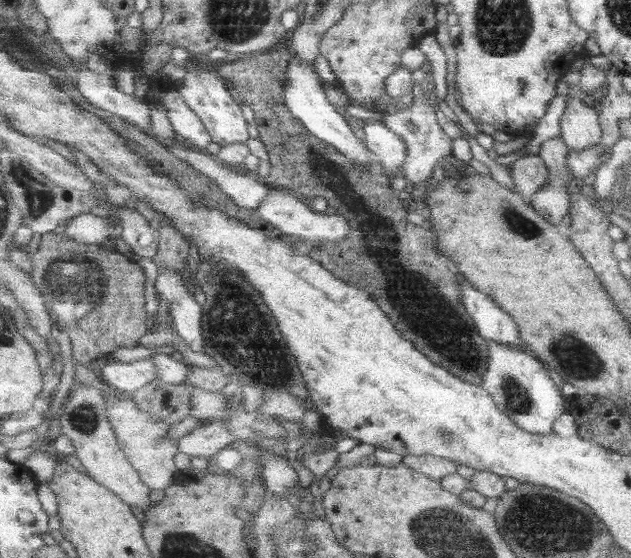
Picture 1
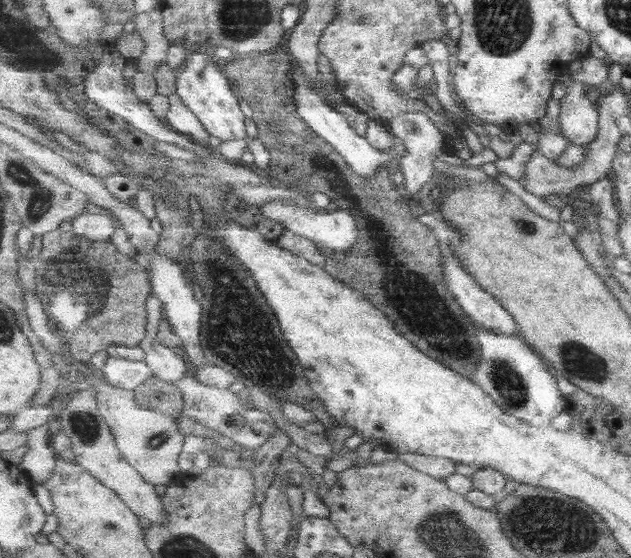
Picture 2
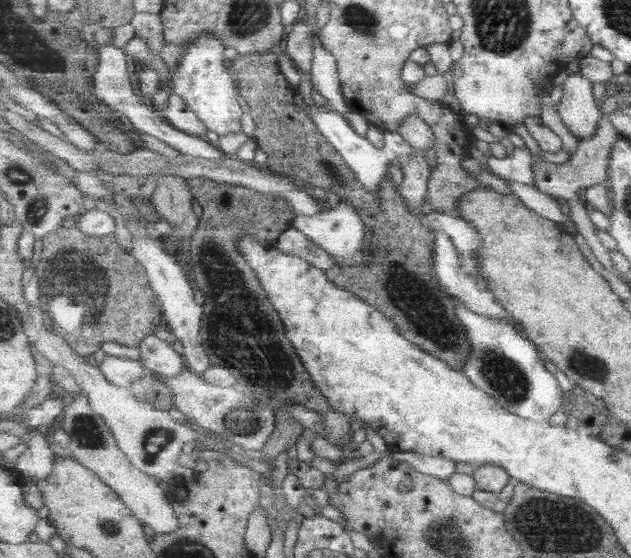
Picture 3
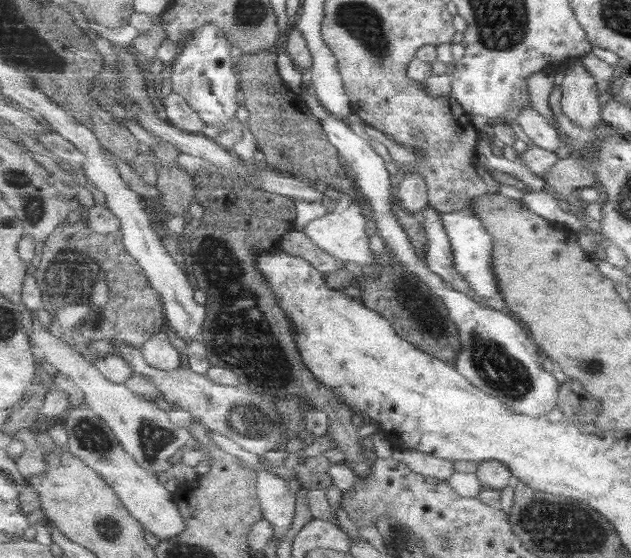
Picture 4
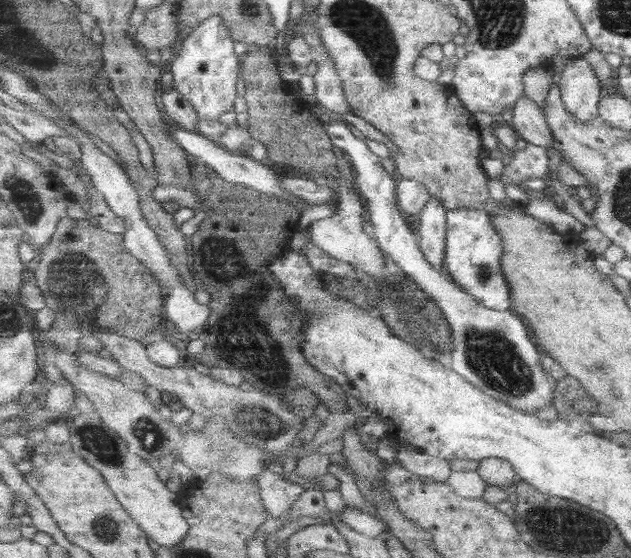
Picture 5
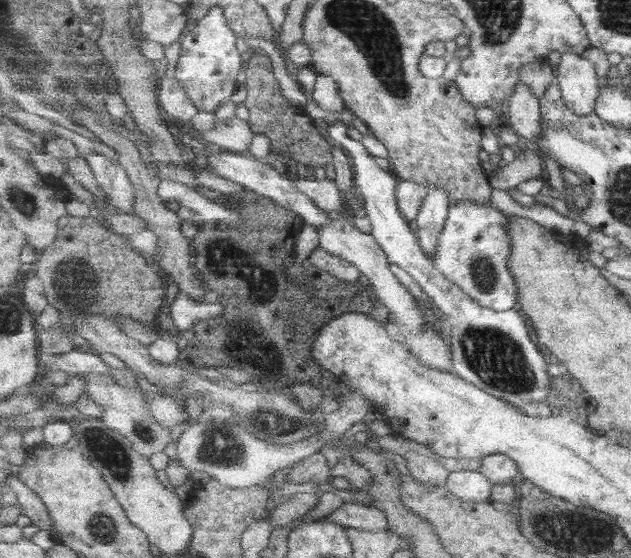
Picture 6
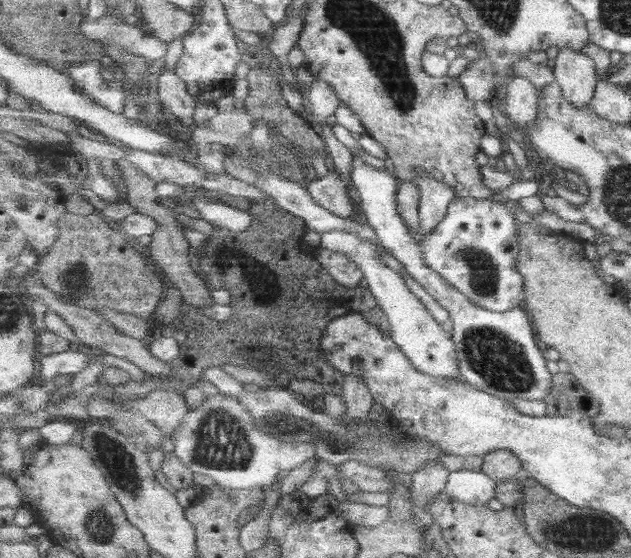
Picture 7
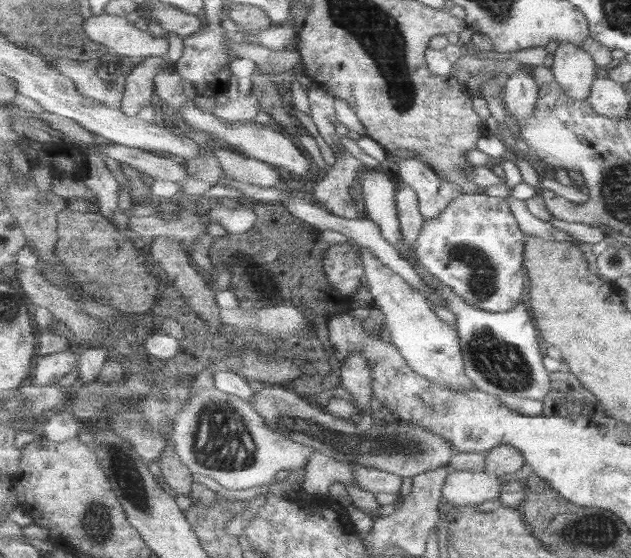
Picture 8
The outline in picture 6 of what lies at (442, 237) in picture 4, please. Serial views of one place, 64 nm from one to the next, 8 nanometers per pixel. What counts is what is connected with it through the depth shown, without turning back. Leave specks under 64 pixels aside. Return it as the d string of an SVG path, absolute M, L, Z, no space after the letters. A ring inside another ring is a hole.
M439 187L427 189L427 197L414 223L414 229L420 246L429 259L439 247L439 238L445 229L450 208L449 191Z

